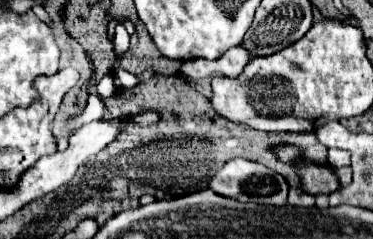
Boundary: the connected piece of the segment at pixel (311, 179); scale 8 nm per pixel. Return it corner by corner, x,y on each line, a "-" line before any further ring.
304,164
300,166
300,176
302,176
302,184
304,184
304,190
308,194
330,194
338,188
338,180
336,180
336,174
332,168
324,166
324,168
316,168
316,166
310,166
310,164

